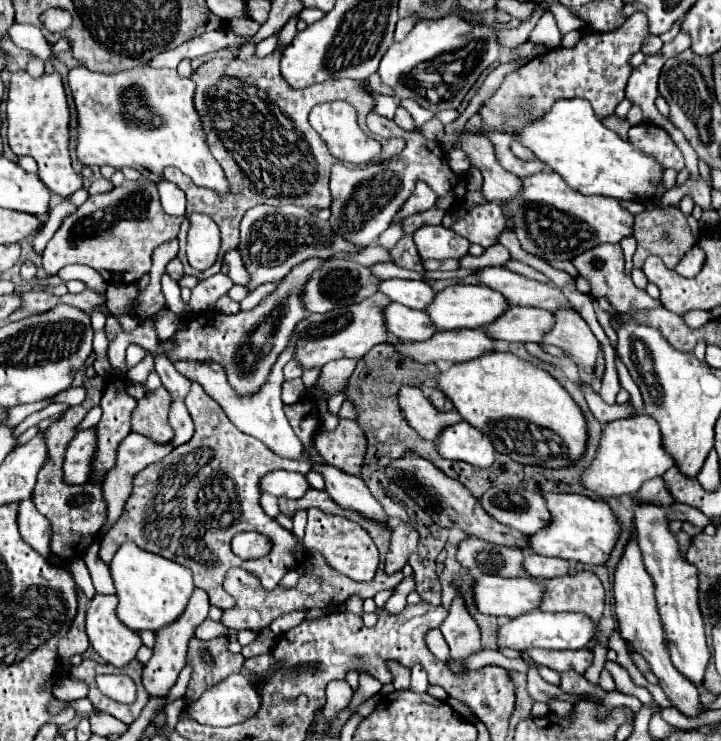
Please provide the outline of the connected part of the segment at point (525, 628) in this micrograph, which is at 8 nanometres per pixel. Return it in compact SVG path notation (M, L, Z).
M532 611L530 615L520 615L498 627L498 645L516 651L528 651L530 647L542 649L584 649L590 641L598 637L598 625L584 613L544 613Z

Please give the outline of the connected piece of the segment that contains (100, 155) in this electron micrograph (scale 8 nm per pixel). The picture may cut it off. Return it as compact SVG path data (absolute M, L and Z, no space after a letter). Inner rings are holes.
M80 65L70 69L68 85L78 109L76 153L84 165L112 165L116 169L128 165L154 179L154 183L164 181L166 167L178 167L194 183L214 191L226 191L226 177L210 155L202 119L194 109L196 83L192 79L180 79L174 69L136 67L106 75ZM130 87L136 87L144 95L144 107L130 107L130 121L126 121L122 107L124 91ZM140 109L146 113L140 113Z

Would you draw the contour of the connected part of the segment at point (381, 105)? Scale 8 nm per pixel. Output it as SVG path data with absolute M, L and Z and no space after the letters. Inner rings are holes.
M372 95L372 97L374 97L374 101L376 101L374 111L376 111L378 115L386 117L386 119L394 119L394 113L396 113L398 103L396 103L394 99L386 99L386 97L382 97L382 95Z

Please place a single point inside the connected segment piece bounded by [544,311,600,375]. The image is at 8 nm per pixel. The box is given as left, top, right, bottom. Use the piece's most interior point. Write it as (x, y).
(571, 333)

